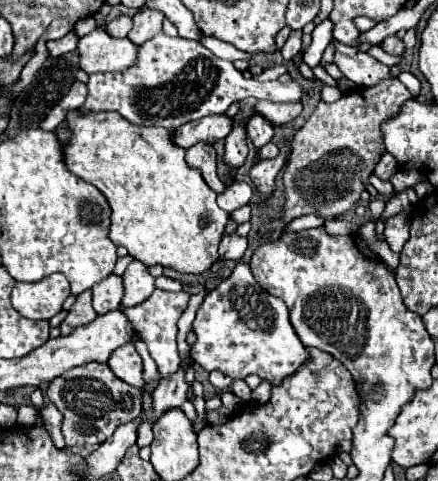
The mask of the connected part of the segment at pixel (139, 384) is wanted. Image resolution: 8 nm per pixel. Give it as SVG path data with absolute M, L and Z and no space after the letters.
M127 344L127 346L119 348L119 352L113 352L111 360L107 364L119 380L123 380L123 382L127 382L139 390L145 388L143 362L141 362L141 356L137 354L133 344Z

